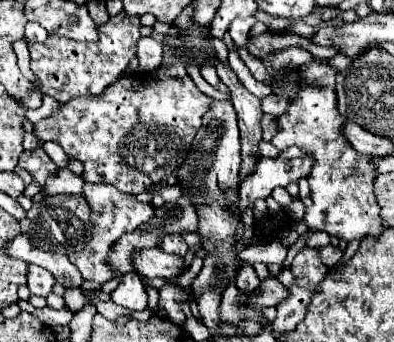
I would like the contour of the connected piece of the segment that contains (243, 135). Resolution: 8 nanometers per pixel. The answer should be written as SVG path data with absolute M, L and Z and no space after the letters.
M218 65L216 69L218 77L222 79L222 83L230 89L230 99L236 107L238 113L238 127L240 127L240 145L242 145L242 165L240 165L240 173L238 173L238 181L244 181L246 177L250 177L260 161L260 141L262 141L262 127L260 127L260 119L262 119L262 107L260 107L260 99L254 97L234 75L232 69L228 69L226 65Z

